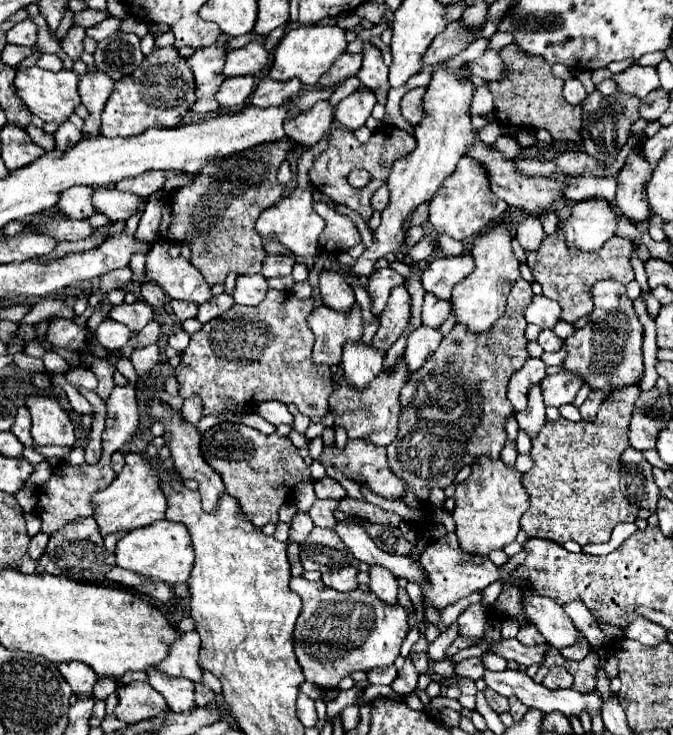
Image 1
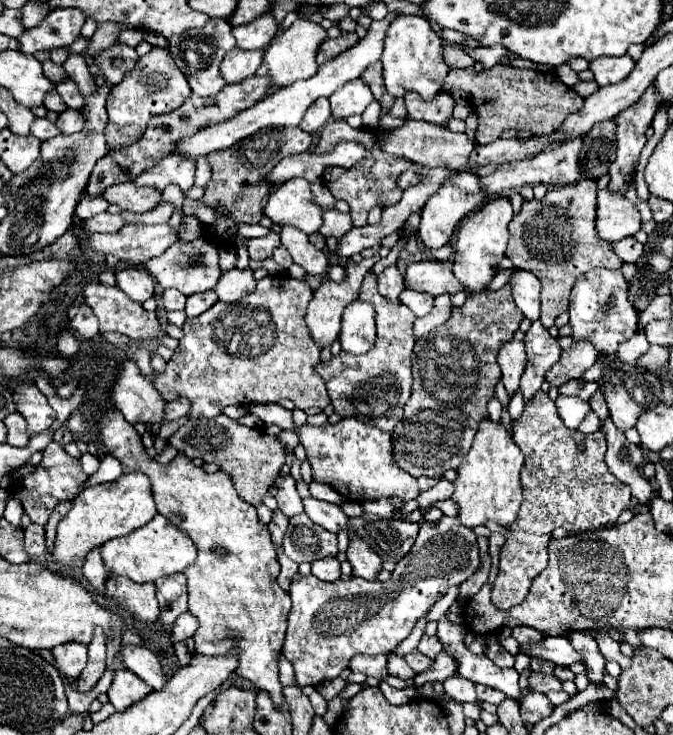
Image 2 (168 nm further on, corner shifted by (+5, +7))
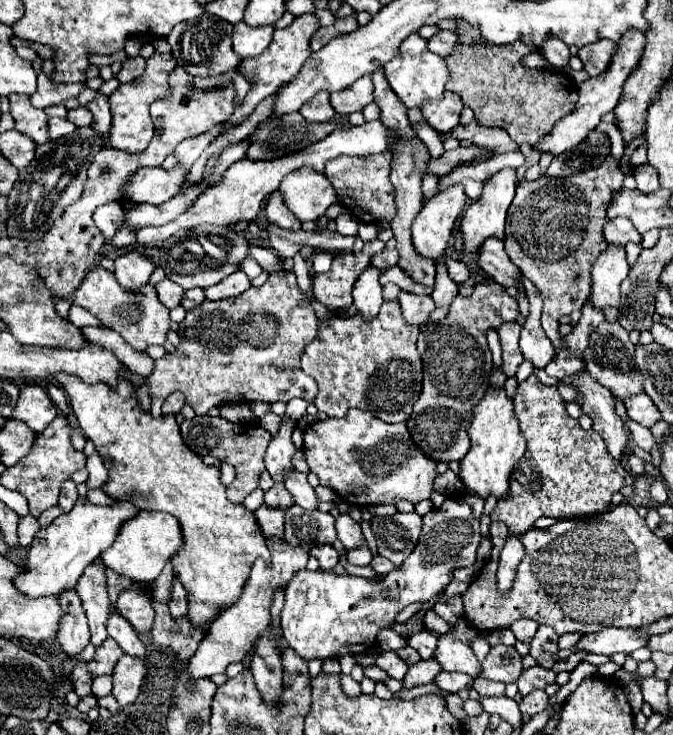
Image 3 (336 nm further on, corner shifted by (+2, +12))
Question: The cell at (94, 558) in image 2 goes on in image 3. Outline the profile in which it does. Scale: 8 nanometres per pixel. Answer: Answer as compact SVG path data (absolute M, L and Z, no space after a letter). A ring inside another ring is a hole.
M111 676L95 678L93 680L93 686L91 686L91 692L93 692L95 698L103 698L103 696L111 694Z

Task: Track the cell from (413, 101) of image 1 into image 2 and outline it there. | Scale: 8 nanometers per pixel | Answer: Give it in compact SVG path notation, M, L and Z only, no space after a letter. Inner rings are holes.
M444 91L436 93L432 101L422 101L418 93L406 93L404 101L406 101L406 111L410 119L428 121L436 125L448 125L448 119L452 117L452 109L456 105L452 95Z

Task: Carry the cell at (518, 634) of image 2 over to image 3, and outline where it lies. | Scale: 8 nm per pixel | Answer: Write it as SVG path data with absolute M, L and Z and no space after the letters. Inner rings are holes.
M523 618L523 620L517 620L517 622L511 624L511 630L513 630L515 638L521 640L521 642L531 642L535 632L537 632L537 628L539 628L539 624L529 620L529 618Z

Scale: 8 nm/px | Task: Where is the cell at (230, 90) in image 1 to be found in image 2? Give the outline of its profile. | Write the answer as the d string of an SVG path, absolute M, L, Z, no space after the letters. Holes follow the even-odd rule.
M234 47L232 51L226 53L226 57L220 65L220 73L222 73L222 79L226 81L226 85L234 85L238 81L252 77L256 73L256 69L260 67L260 63L262 63L260 51L242 51L242 49Z

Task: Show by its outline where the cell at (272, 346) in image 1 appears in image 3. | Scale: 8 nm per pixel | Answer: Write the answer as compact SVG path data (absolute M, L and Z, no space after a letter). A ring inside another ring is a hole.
M273 272L261 288L249 288L235 298L225 300L205 300L197 308L189 310L181 328L181 342L175 354L155 360L155 368L149 376L149 394L167 398L173 392L183 392L187 404L197 416L207 414L209 408L221 406L225 402L251 404L251 402L289 402L291 398L303 398L313 402L317 396L317 384L299 368L301 350L317 336L317 316L311 300L299 290L293 272Z

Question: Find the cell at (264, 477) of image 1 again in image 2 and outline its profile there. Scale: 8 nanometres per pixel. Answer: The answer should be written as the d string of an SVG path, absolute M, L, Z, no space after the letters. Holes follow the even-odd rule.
M226 415L212 419L190 419L168 441L190 459L200 457L206 463L216 463L220 471L230 475L238 495L254 507L262 505L264 495L280 473L280 467L286 463L286 451L274 435L268 435L262 429L240 425Z

